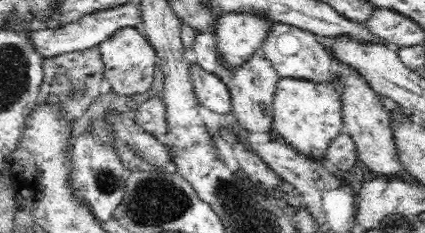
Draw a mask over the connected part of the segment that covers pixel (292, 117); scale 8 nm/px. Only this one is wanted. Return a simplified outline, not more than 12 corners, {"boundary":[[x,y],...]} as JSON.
{"boundary":[[282,77],[273,127],[311,160],[325,161],[343,128],[343,86]]}

